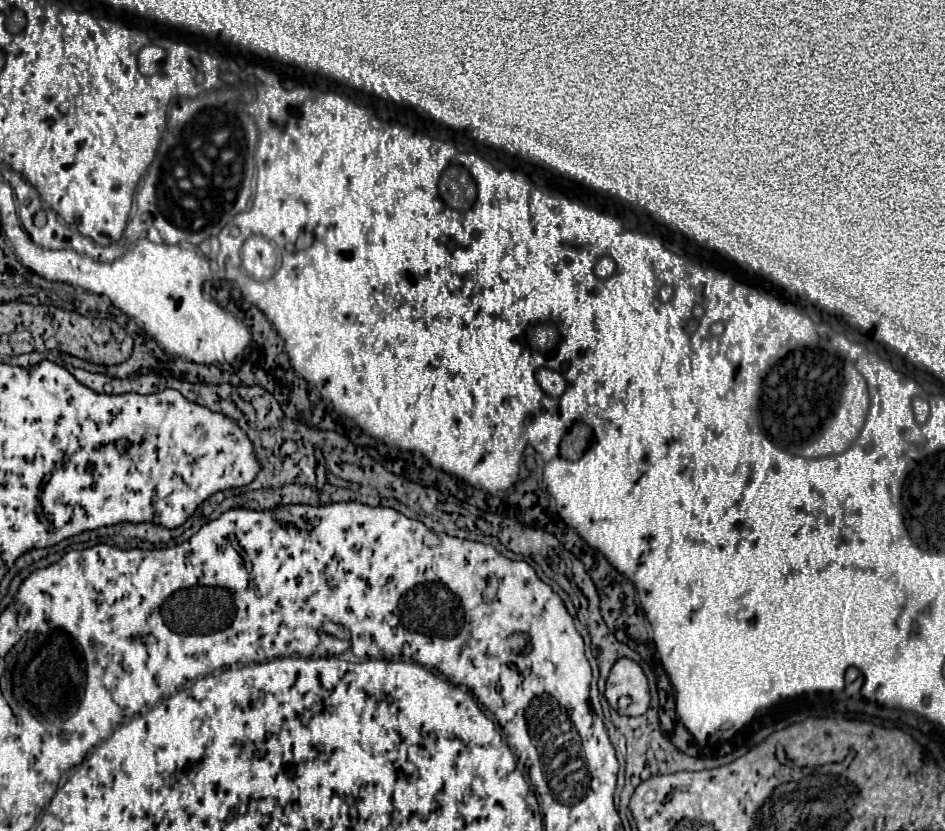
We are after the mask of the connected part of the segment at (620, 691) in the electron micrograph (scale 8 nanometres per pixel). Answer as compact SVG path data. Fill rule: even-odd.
M617 658L607 678L605 698L611 708L619 708L619 698L629 696L631 704L623 710L625 716L641 716L649 708L649 686L641 666L631 658Z

